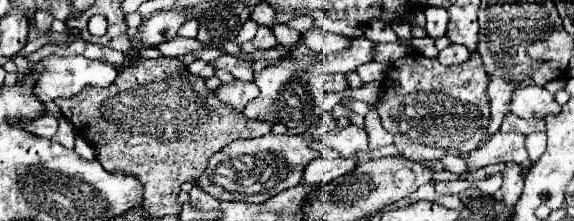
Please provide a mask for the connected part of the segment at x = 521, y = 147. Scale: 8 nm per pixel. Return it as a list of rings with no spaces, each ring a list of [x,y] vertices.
[[[500,131],[500,133],[492,135],[488,141],[484,141],[484,145],[480,145],[480,149],[468,153],[468,157],[466,157],[470,171],[476,171],[484,165],[508,163],[508,161],[514,161],[520,165],[528,163],[526,135]]]

